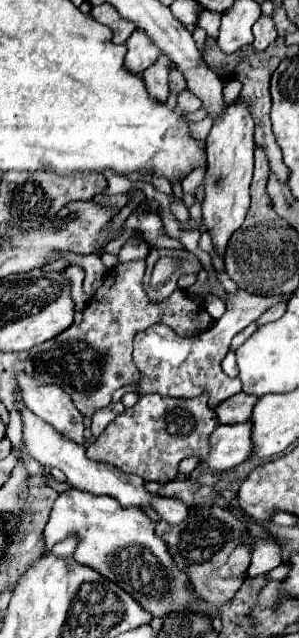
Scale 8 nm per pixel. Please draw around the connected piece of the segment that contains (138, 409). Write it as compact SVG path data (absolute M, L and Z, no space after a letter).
M151 393L151 395L141 395L139 397L139 401L131 407L131 409L125 409L115 421L111 421L109 423L109 427L93 441L93 445L89 445L87 447L87 457L89 459L93 459L93 461L103 461L103 463L109 463L109 465L115 465L115 467L119 467L121 471L125 471L125 473L133 473L133 475L139 475L143 481L155 481L155 483L169 483L169 481L173 481L177 475L179 475L179 463L185 459L185 457L189 457L189 455L199 455L199 459L205 459L205 451L209 451L209 435L213 433L213 429L217 427L217 415L215 415L215 411L207 405L207 395L203 393L203 395L199 395L199 397L191 397L191 399L175 399L175 397L161 397L161 395L157 395L157 393Z

